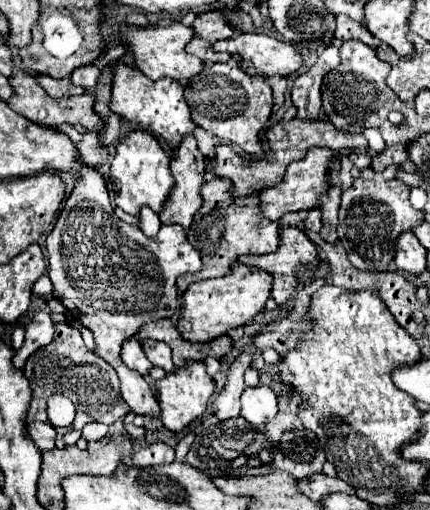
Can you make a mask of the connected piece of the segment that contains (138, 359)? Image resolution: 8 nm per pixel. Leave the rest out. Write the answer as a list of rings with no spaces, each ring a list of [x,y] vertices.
[[[136,337],[128,339],[124,345],[122,345],[122,353],[120,353],[122,361],[126,363],[126,367],[142,373],[142,375],[148,375],[152,363],[148,361],[148,357],[144,355],[142,347],[140,347],[140,341]]]

